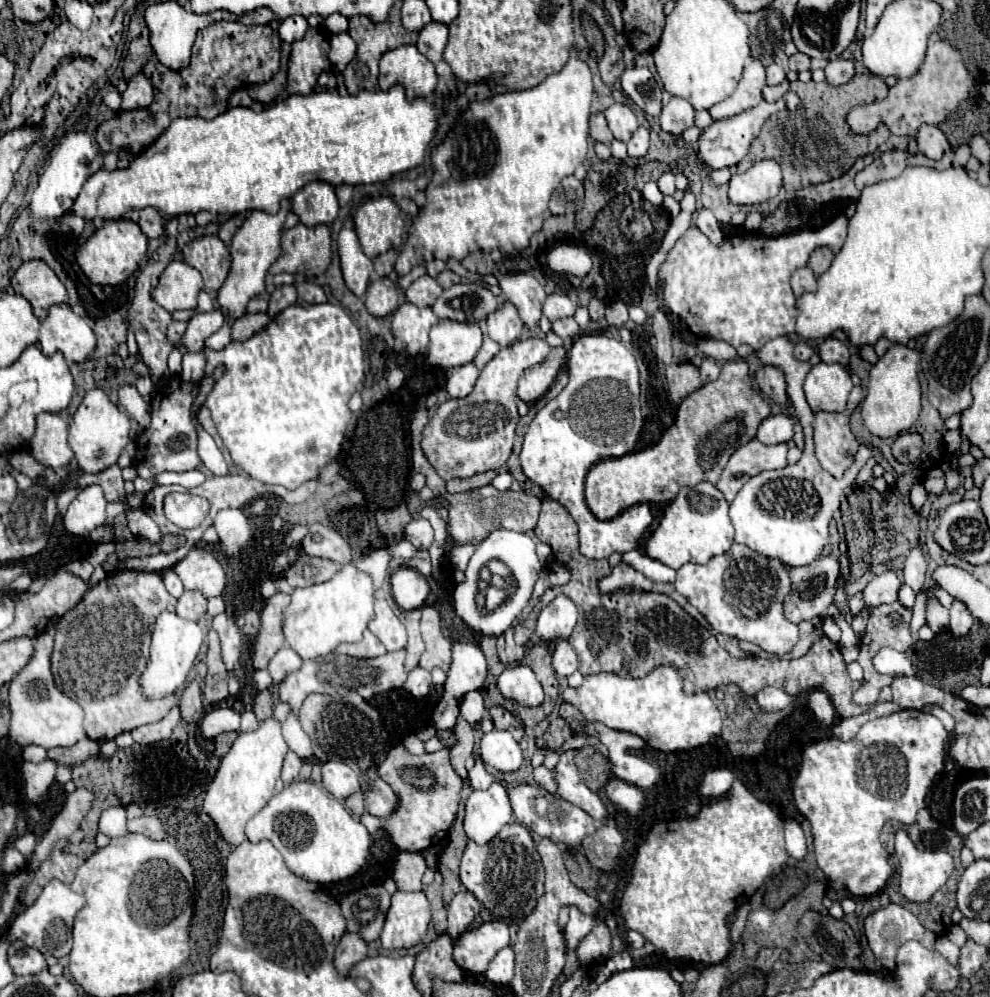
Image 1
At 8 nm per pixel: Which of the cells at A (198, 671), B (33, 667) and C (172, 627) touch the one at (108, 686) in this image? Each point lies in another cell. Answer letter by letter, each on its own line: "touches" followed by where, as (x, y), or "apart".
A: touches (174, 695)
B: touches (57, 683)
C: touches (149, 657)

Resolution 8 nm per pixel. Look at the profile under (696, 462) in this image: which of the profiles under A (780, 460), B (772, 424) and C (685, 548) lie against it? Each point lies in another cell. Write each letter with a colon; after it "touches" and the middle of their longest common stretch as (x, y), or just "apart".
A: touches (730, 457)
B: touches (760, 424)
C: touches (691, 486)

